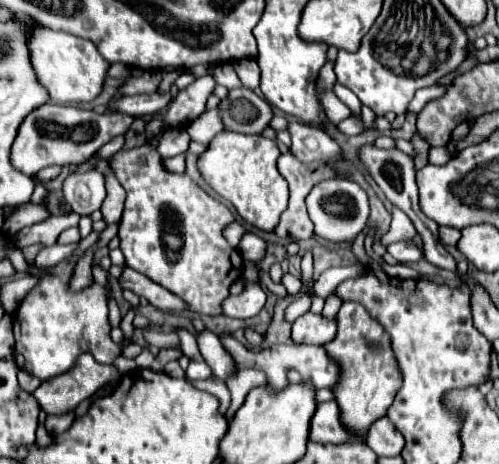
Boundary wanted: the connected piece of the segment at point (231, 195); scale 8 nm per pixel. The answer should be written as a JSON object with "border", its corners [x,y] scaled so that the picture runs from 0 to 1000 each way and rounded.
{"border":[[[441,282],[417,321],[397,338],[397,369],[405,386],[457,438],[465,438],[477,463],[505,489],[525,498],[545,498],[561,472],[561,459],[577,442],[577,399],[557,373],[561,321],[553,304],[525,291],[481,291],[461,282]]]}

